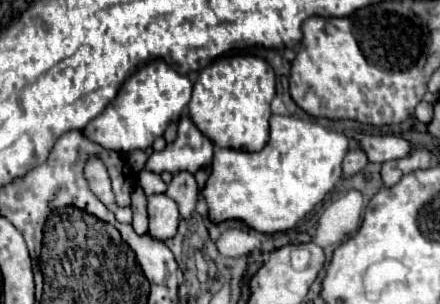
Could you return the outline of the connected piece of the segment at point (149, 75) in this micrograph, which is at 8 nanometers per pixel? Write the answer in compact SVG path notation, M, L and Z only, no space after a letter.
M156 59L148 65L144 65L140 71L136 71L128 81L122 85L116 99L100 113L100 117L94 117L86 127L84 135L92 141L102 145L104 149L112 151L136 151L136 149L148 149L152 147L156 137L162 137L170 123L180 121L180 115L184 113L192 93L192 81L180 73L176 73L170 65L166 65L162 59Z

